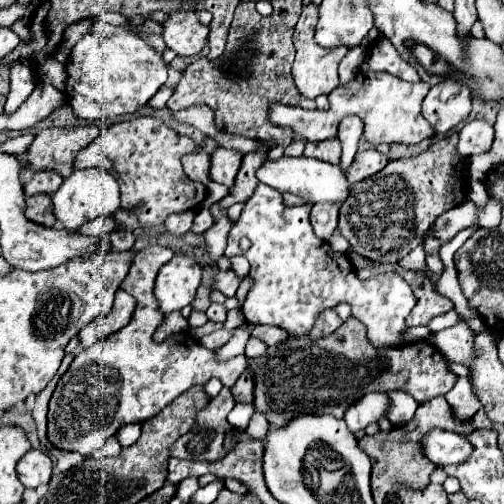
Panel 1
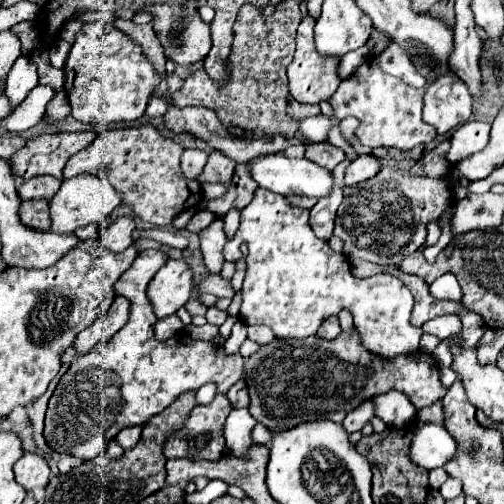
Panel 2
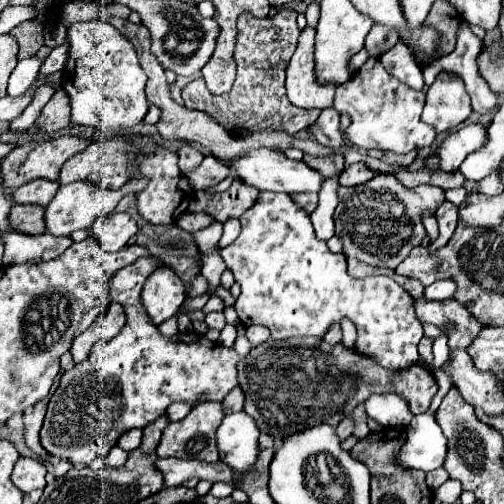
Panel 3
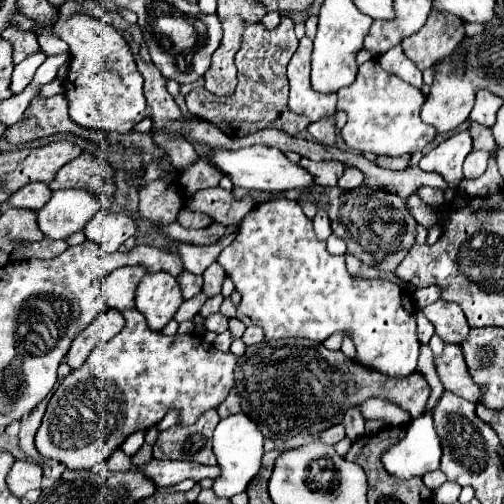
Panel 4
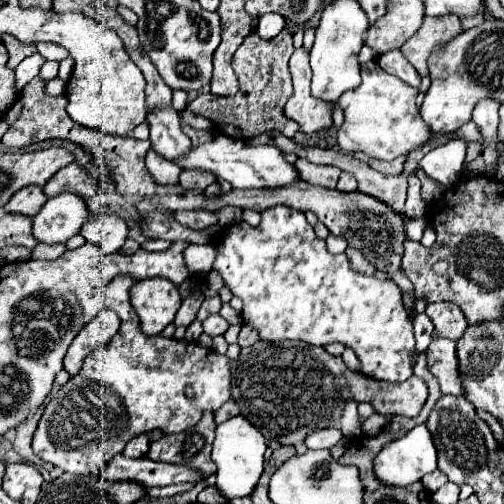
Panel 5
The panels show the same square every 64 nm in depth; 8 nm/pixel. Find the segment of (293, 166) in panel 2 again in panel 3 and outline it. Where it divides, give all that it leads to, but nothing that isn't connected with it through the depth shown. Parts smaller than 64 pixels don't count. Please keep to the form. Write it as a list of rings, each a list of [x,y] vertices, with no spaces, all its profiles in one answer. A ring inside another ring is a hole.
[[[256,148],[248,150],[242,156],[226,162],[230,168],[236,170],[236,178],[240,178],[244,184],[258,188],[260,192],[284,192],[284,194],[298,194],[298,192],[318,192],[322,186],[322,176],[312,172],[302,160],[288,160],[284,152],[270,150],[270,148]]]

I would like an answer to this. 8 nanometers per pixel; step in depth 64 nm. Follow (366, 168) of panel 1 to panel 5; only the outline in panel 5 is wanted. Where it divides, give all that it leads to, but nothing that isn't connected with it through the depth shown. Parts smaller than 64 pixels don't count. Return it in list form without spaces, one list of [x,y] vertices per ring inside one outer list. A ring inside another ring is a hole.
[[[342,172],[340,174],[340,178],[338,178],[338,184],[336,184],[336,190],[340,190],[340,192],[356,192],[356,178],[352,176],[352,174],[348,174],[348,172]]]

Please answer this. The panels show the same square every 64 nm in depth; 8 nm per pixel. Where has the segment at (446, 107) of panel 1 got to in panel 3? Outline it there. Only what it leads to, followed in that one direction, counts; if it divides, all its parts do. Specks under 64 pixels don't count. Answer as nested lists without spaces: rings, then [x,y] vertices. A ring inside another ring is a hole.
[[[443,71],[436,76],[426,94],[422,120],[442,134],[462,124],[472,111],[471,98],[464,82],[456,74]]]

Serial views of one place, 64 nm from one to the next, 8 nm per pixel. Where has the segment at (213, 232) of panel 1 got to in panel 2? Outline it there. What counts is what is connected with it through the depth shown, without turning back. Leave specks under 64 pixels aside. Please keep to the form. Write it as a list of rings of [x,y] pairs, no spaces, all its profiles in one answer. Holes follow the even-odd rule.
[[[216,218],[208,228],[204,228],[200,234],[200,248],[202,248],[202,256],[204,256],[204,264],[206,270],[210,274],[220,274],[222,264],[224,264],[224,256],[222,256],[222,248],[226,244],[226,236],[224,236],[224,222],[220,218]]]

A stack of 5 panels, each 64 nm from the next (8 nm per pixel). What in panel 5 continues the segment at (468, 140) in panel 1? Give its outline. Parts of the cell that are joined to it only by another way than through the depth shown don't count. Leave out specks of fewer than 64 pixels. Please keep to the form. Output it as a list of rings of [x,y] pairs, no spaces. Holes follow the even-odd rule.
[[[450,140],[432,148],[420,162],[422,170],[446,188],[454,186],[462,176],[462,162],[466,156],[466,140]]]

